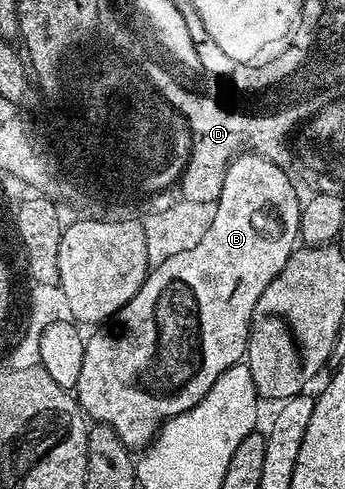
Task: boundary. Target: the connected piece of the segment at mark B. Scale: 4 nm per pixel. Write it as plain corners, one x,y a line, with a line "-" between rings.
242,152
230,163
222,194
214,208
214,220
195,248
178,252
163,264
152,267
149,277
131,300
98,334
89,334
83,352
83,372
75,397
94,423
110,426
130,448
144,448
153,441
168,418
179,416
199,404
211,384
245,358
249,325
259,296
279,276
293,255
301,233
302,199
297,199
294,180
270,161

